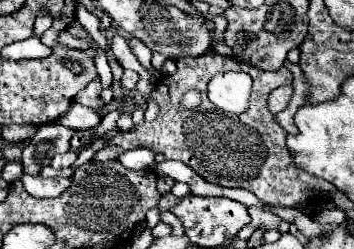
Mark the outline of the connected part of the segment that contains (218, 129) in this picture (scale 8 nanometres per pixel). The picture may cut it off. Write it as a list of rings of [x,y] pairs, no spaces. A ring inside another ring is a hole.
[[[206,52],[204,56],[196,58],[180,58],[176,66],[176,74],[162,76],[152,92],[152,100],[160,106],[156,120],[144,120],[130,132],[122,132],[120,128],[116,128],[116,134],[108,140],[108,146],[94,154],[96,162],[116,160],[122,152],[130,148],[148,148],[154,154],[164,154],[168,160],[182,160],[206,182],[228,188],[244,188],[256,194],[264,204],[286,208],[296,208],[300,202],[308,202],[312,198],[314,202],[318,202],[320,198],[324,200],[338,192],[334,184],[316,176],[308,176],[304,170],[292,166],[290,154],[286,150],[286,130],[268,110],[268,94],[274,88],[292,82],[292,72],[288,68],[282,66],[278,72],[258,70],[248,64],[238,64],[222,58],[214,52]],[[230,71],[248,72],[254,80],[250,108],[242,114],[222,114],[208,100],[206,94],[208,82],[218,72]],[[190,86],[198,88],[202,94],[202,104],[198,106],[198,110],[182,110],[180,106],[182,94]]]

